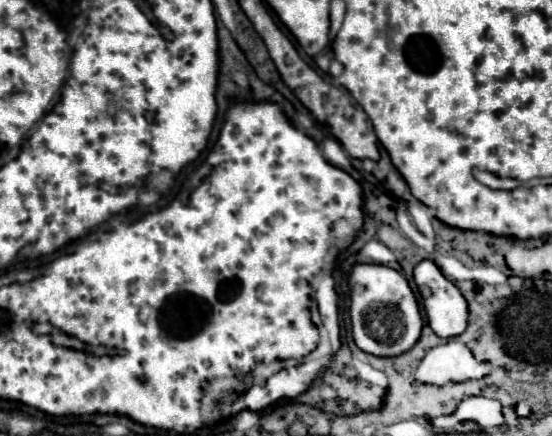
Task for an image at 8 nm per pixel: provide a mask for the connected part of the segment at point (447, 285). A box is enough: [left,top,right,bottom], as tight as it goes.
[415,259,467,337]

